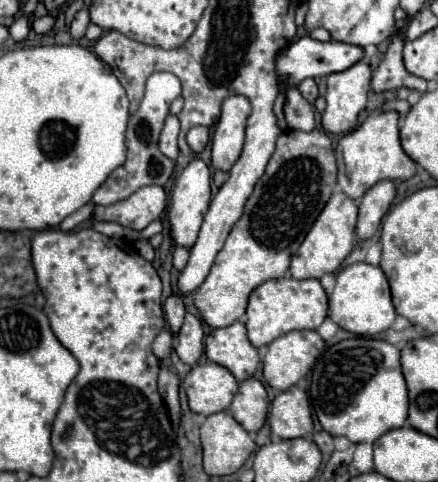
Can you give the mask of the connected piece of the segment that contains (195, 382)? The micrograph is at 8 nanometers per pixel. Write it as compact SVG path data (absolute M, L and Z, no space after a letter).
M205 362L191 368L183 380L183 388L189 398L189 408L195 414L211 416L229 408L237 392L237 380L227 368Z

